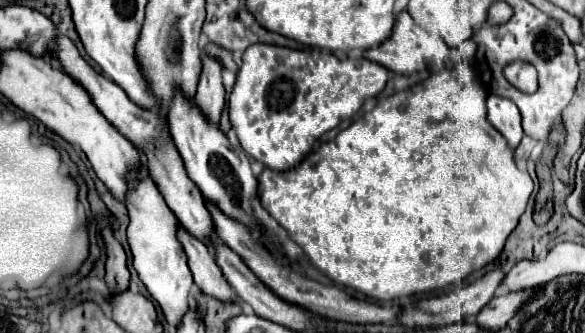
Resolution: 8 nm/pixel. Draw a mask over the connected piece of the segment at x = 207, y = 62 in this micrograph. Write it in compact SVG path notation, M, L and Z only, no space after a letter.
M202 53L202 75L196 91L196 103L202 109L202 113L210 121L220 121L220 111L224 107L224 85L222 85L222 69L224 65L206 53Z

